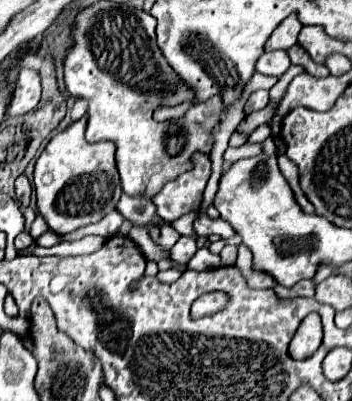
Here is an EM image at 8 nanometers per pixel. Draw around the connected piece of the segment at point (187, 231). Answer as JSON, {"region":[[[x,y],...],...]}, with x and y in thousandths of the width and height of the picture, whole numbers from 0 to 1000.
{"region":[[[545,526],[491,554],[455,554],[449,561],[460,566],[472,559],[483,559],[514,589],[543,589],[560,594],[548,571],[548,554],[563,536],[563,529]]]}

